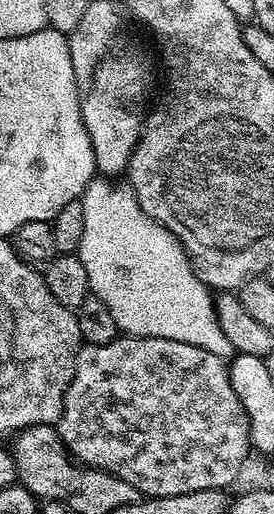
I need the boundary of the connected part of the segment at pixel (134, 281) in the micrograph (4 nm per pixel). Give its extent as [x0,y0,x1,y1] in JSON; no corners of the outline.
[77,179,233,358]

